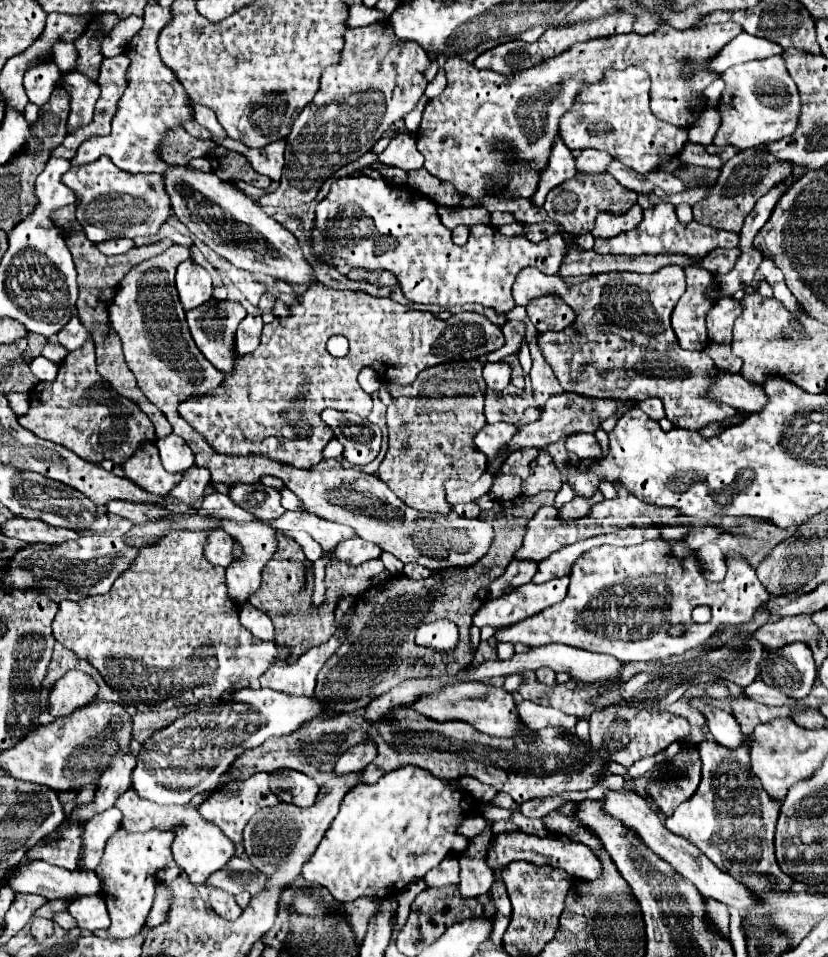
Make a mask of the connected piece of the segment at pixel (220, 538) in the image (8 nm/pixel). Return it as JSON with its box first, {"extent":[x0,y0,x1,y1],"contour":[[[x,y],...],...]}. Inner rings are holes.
{"extent":[203,530,233,568],"contour":[[[213,530],[207,536],[203,554],[213,566],[227,568],[233,562],[233,538],[221,530]]]}

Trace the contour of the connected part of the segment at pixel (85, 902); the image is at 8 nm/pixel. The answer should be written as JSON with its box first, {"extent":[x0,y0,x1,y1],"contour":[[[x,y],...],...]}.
{"extent":[67,894,109,930],"contour":[[[101,894],[93,896],[79,896],[73,900],[67,908],[67,912],[77,920],[77,926],[81,930],[99,930],[99,928],[109,928],[109,912],[105,906],[105,900]]]}

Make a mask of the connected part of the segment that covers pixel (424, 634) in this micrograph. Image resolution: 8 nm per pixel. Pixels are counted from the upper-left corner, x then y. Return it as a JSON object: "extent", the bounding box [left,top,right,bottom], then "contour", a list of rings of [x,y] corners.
{"extent":[415,620,459,652],"contour":[[[435,620],[429,624],[421,624],[415,636],[417,646],[433,648],[437,652],[451,652],[457,646],[457,642],[459,642],[457,624],[453,624],[451,620]]]}

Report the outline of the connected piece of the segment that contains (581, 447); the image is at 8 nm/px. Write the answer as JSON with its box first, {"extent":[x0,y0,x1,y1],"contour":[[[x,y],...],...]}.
{"extent":[567,434,603,460],"contour":[[[573,434],[573,436],[569,436],[567,438],[567,450],[575,452],[581,460],[603,456],[603,448],[599,446],[595,434]]]}

